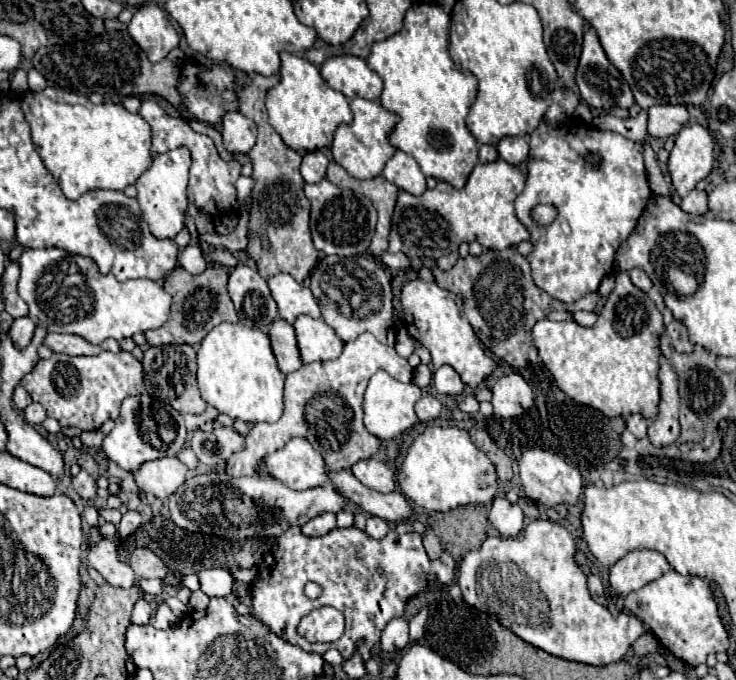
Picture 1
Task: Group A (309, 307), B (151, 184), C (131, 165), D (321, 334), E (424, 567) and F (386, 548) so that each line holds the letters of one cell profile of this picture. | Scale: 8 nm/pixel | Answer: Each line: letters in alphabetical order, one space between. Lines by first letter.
A
B
C
D
E F

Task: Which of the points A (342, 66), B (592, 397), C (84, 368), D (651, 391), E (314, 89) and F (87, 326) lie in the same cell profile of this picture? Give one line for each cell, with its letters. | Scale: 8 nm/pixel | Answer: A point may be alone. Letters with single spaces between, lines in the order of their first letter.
A
B D
C
E
F

